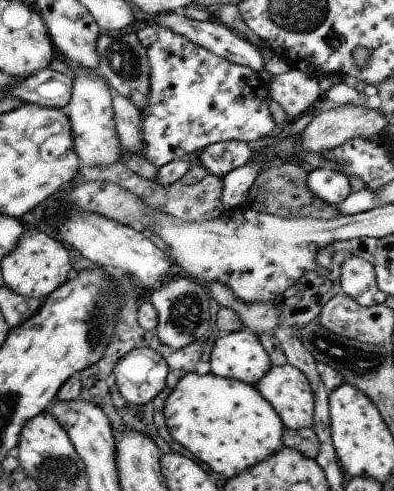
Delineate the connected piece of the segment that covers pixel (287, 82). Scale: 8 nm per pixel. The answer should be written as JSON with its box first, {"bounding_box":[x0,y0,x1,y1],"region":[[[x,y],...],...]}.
{"bounding_box":[267,70,323,120],"region":[[[291,70],[272,75],[272,78],[272,81],[267,80],[269,98],[284,108],[288,120],[308,111],[323,95],[319,80],[302,74],[302,71]]]}

